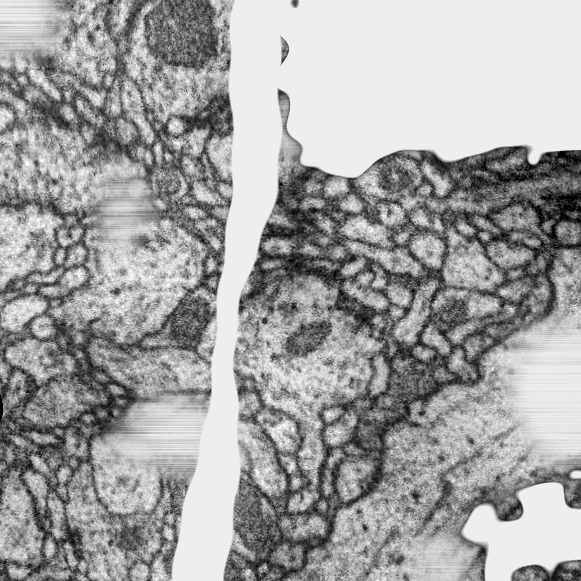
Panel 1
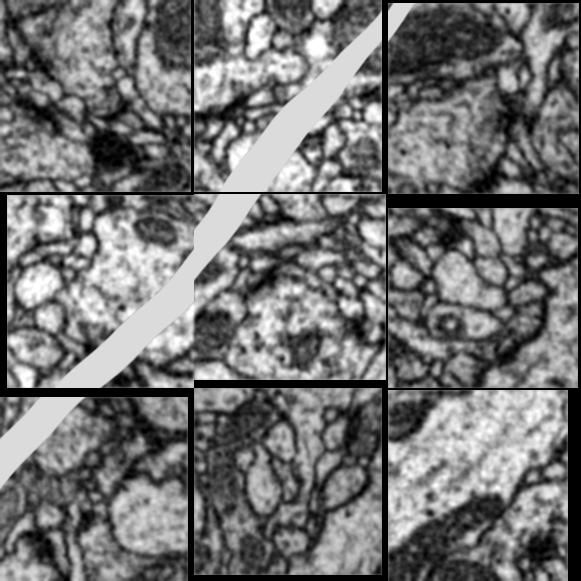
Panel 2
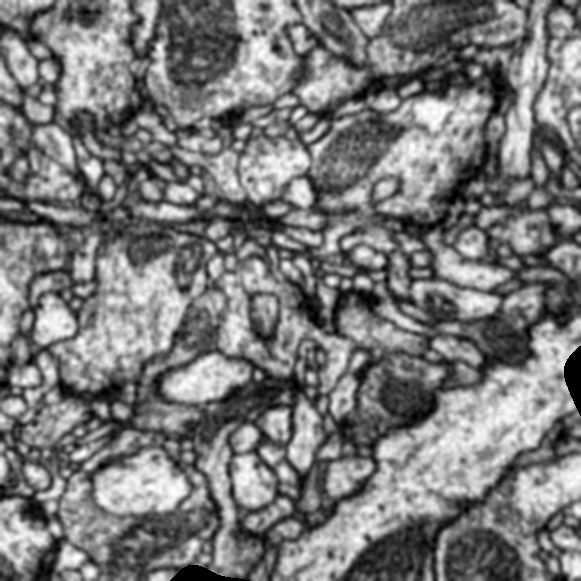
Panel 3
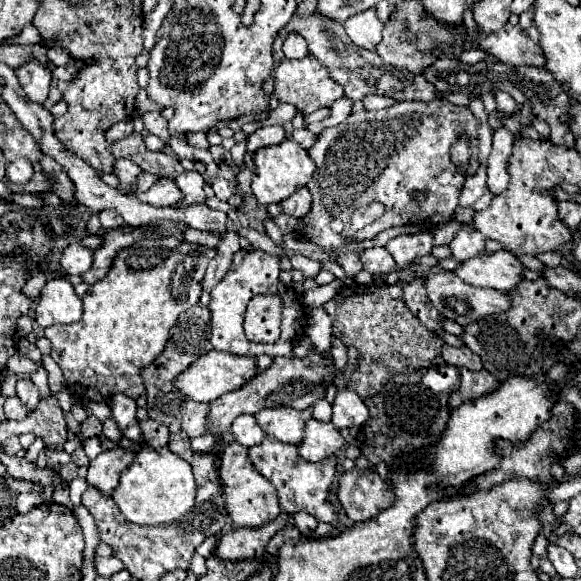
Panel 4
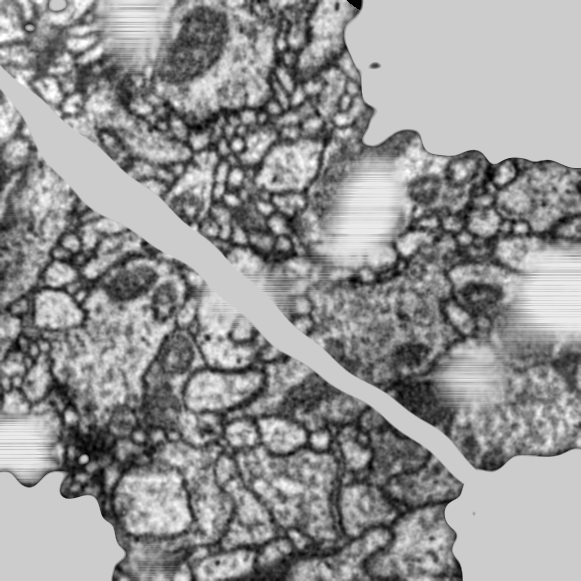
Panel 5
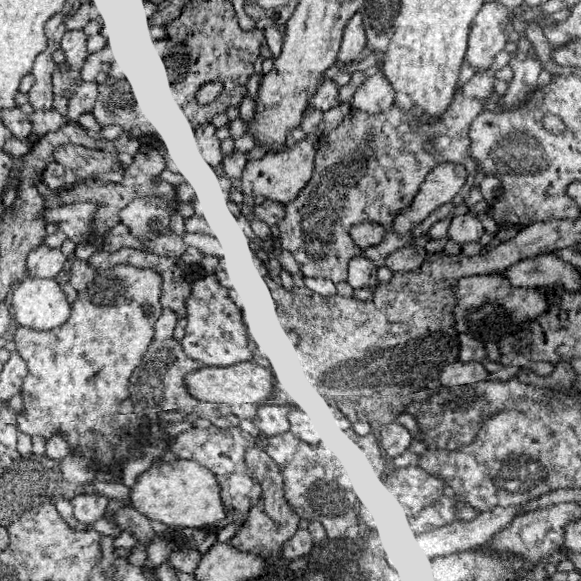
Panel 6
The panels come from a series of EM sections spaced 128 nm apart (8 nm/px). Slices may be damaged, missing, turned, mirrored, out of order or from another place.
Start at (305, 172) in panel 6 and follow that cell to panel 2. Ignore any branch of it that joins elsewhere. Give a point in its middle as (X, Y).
(286, 179)

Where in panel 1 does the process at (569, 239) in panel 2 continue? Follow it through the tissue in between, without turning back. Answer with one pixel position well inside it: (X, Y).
(567, 232)

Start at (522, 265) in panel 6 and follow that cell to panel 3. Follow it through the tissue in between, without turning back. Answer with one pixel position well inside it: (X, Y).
(471, 275)

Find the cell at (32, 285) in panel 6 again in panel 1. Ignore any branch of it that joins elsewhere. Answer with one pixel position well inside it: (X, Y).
(26, 308)

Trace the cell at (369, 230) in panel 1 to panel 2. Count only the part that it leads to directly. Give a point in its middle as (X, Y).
(378, 233)

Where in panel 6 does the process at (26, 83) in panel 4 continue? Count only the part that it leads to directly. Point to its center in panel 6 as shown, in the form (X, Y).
(19, 123)

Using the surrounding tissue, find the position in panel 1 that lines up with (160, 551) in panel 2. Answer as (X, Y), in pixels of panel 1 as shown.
(128, 510)

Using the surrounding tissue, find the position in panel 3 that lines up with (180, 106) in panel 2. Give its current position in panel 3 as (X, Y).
(191, 110)

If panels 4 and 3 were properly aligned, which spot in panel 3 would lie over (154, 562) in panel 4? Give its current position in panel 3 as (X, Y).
(144, 558)

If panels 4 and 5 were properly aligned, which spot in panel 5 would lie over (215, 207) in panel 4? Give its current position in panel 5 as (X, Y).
(223, 198)

